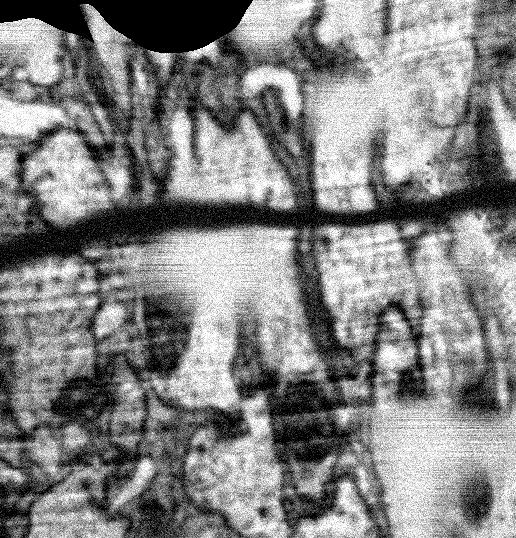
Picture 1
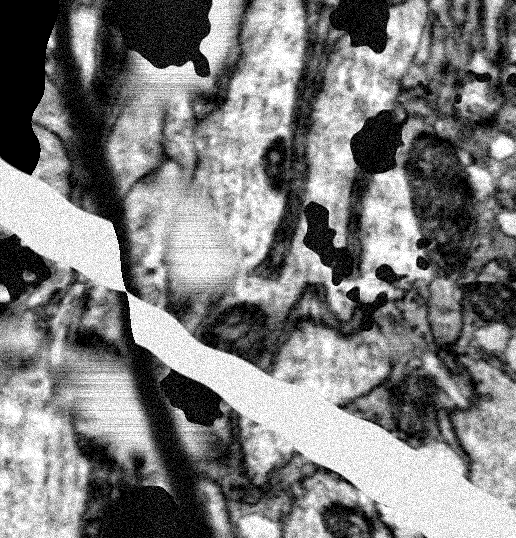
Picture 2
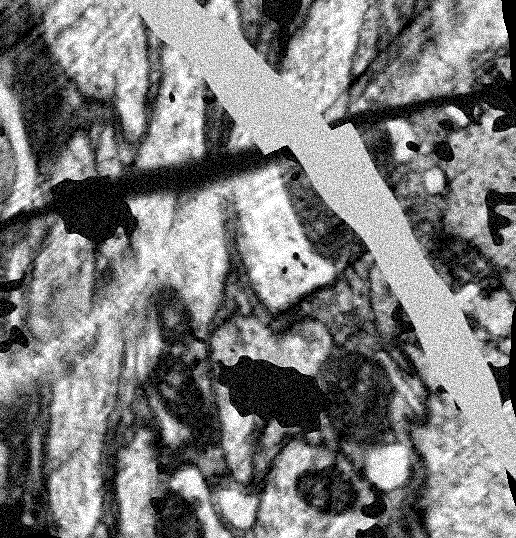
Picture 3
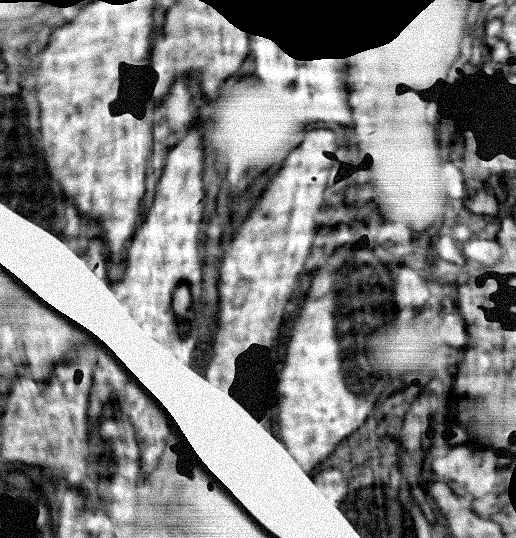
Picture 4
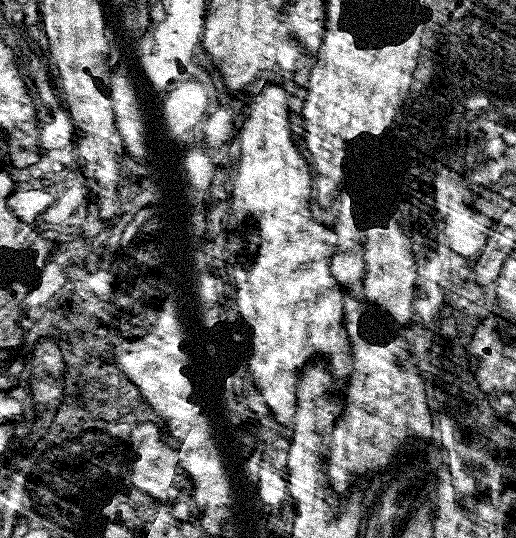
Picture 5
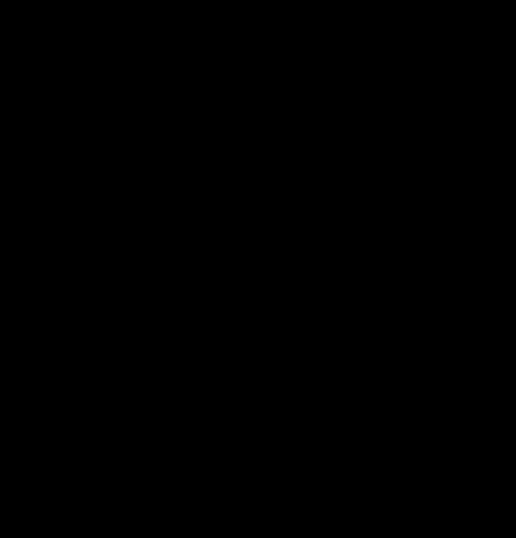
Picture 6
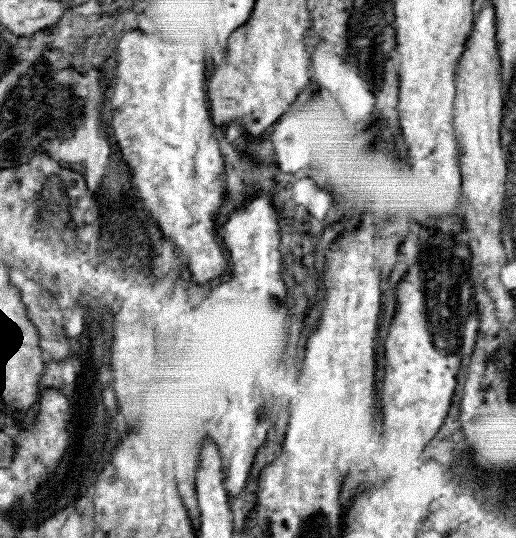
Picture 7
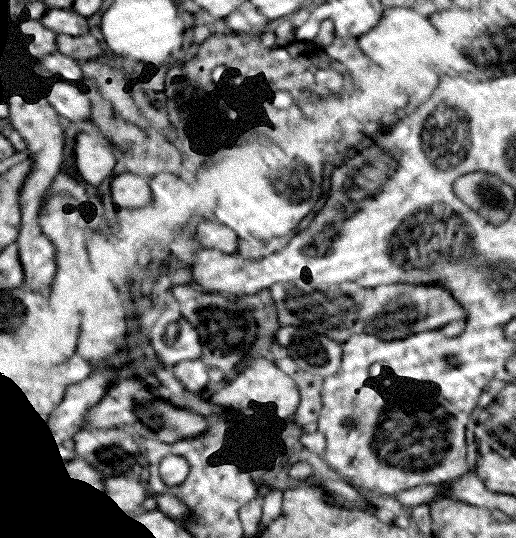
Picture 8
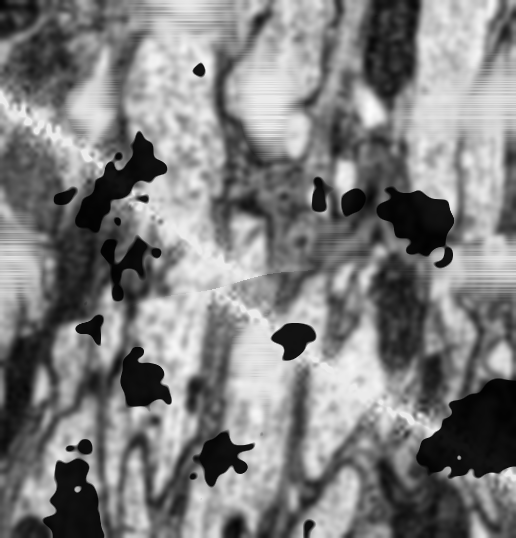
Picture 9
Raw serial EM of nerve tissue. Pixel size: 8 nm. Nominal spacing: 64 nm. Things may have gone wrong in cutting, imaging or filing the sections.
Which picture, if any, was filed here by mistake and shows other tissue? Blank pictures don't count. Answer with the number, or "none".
8

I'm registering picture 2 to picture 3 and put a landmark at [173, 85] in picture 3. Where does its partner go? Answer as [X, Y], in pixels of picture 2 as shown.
[260, 60]

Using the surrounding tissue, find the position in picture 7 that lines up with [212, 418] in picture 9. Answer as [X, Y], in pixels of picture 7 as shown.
[284, 427]

